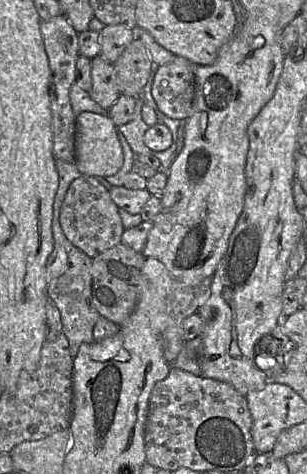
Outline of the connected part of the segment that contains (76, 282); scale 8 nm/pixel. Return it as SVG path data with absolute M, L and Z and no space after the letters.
M56 160L56 168L59 177L59 185L53 204L52 234L54 247L46 261L46 288L48 301L51 301L60 313L62 332L69 344L69 354L74 360L82 343L94 342L93 327L101 315L98 313L92 302L92 258L87 256L79 248L75 247L66 238L60 225L61 207L67 190L75 179L83 175L77 169L75 162Z

